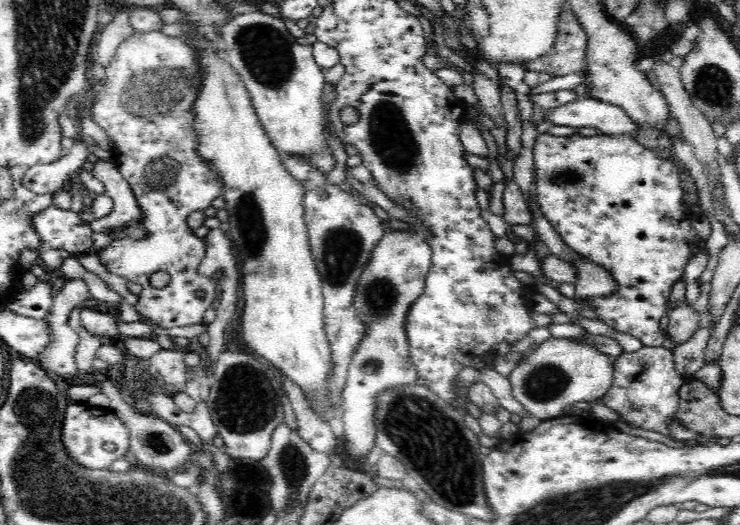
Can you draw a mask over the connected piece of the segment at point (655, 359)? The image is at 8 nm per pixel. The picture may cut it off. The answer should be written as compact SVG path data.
M643 346L636 352L625 352L613 362L611 388L600 398L608 408L615 410L624 422L633 427L672 435L672 420L677 413L678 392L685 378L678 372L674 354L662 346Z

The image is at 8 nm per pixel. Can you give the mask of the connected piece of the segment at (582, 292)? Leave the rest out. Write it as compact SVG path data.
M583 257L570 264L576 267L576 278L575 284L575 300L578 301L580 298L587 298L588 296L612 296L618 288L618 281L610 275L608 269L604 269L604 266L598 265L592 260Z

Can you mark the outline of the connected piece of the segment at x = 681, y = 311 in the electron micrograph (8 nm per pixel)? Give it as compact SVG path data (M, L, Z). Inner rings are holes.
M684 299L678 302L672 310L668 312L664 324L664 330L667 337L674 345L680 346L692 338L699 328L700 313L690 307L690 304Z

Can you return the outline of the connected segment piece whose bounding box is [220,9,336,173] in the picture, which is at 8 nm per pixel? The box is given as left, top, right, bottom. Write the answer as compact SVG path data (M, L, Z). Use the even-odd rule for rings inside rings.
M259 9L250 13L240 14L233 16L228 22L223 24L221 28L220 40L222 42L222 49L224 50L224 57L234 70L239 74L239 77L243 80L244 86L246 87L247 93L250 95L254 109L256 109L256 114L258 114L258 119L264 127L266 134L270 137L272 144L280 151L284 153L290 153L292 155L302 155L302 157L308 157L308 161L318 167L320 171L327 173L330 170L334 170L336 166L336 160L332 151L330 151L329 145L326 143L326 133L322 126L322 105L321 105L321 94L323 91L323 86L325 85L323 69L318 66L316 61L314 61L314 56L312 55L312 45L303 40L296 39L284 26L282 19L274 17L270 14L266 14Z

